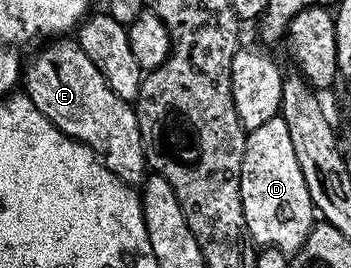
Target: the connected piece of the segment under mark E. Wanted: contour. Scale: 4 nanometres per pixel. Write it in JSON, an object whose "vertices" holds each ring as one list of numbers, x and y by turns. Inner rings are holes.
{"vertices":[[54,38,49,41,47,48,42,48,34,57,27,59,24,64,24,94,66,136,71,136,74,140,79,140,81,144,86,144,98,155,108,170,112,174,119,176,125,184,131,186,141,185,148,175,148,165,146,163,146,147,142,145,142,135,138,119,134,113,131,101,122,100,114,93,112,86,104,82,104,74,96,70,92,58,84,54,82,47,78,45,74,38]]}

